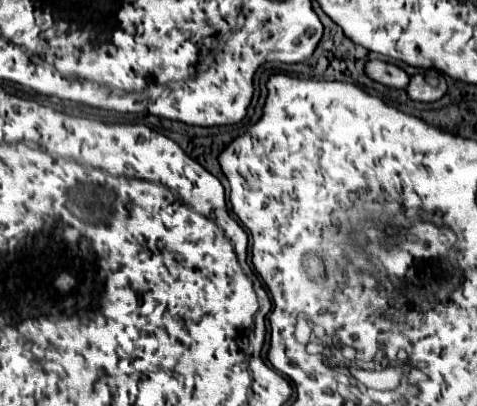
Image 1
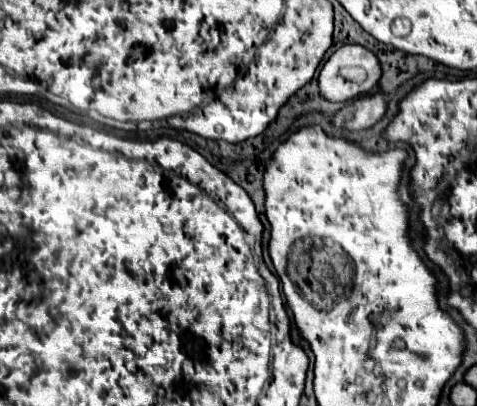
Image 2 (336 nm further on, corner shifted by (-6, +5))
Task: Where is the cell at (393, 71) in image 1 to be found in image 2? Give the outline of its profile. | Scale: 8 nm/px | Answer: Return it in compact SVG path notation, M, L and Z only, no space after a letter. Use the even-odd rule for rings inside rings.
M341 46L335 50L335 54L323 64L319 72L319 94L329 102L349 102L357 98L359 94L371 92L381 78L381 66L373 52L369 52L365 46Z

